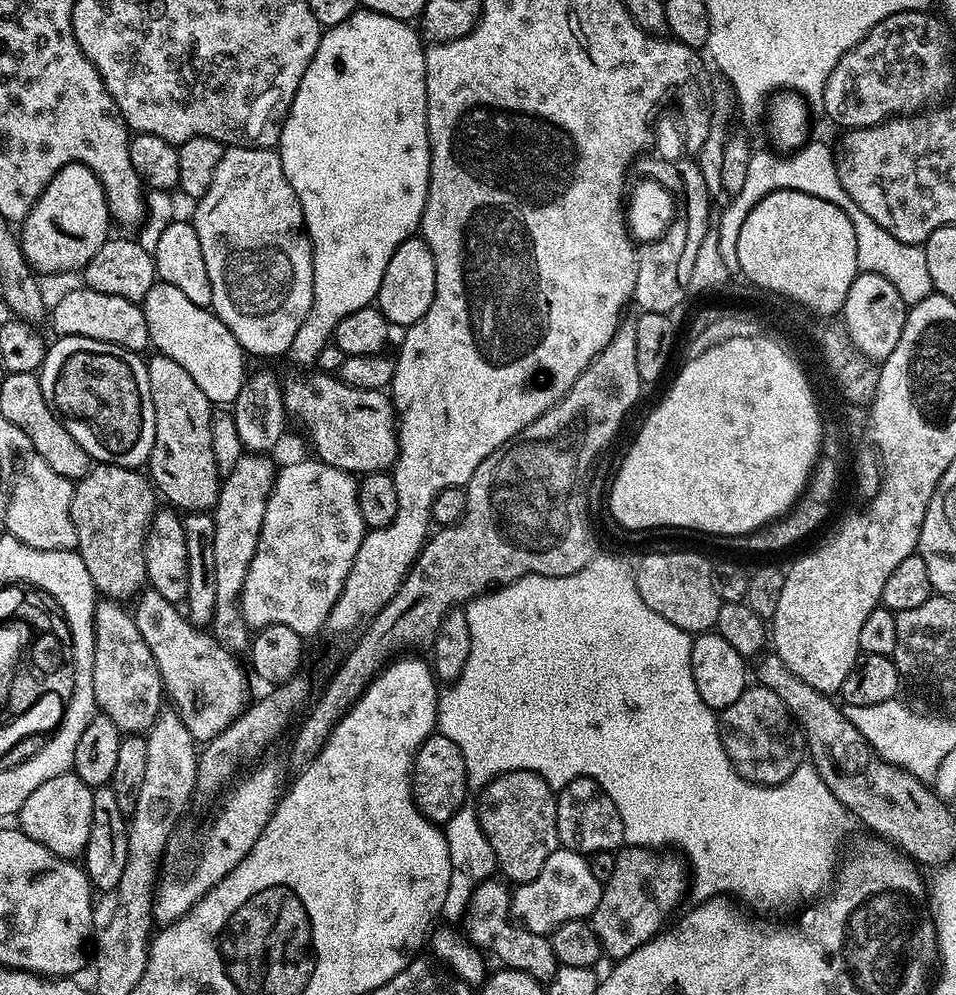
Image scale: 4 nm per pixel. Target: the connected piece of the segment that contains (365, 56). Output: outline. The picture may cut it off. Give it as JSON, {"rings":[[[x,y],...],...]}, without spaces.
{"rings":[[[357,10],[354,14],[350,14],[350,18],[346,18],[346,22],[338,22],[338,26],[327,29],[321,35],[318,50],[314,54],[310,66],[306,66],[306,74],[302,74],[302,82],[294,94],[284,123],[280,126],[278,151],[282,170],[286,174],[286,182],[290,182],[290,186],[294,186],[294,194],[302,206],[304,231],[308,233],[308,240],[312,243],[312,265],[314,266],[310,314],[306,314],[302,326],[298,326],[298,334],[294,334],[294,342],[287,351],[287,355],[292,356],[294,363],[304,367],[301,369],[308,370],[315,365],[318,354],[322,354],[322,350],[333,339],[338,322],[342,322],[342,318],[346,318],[346,314],[354,314],[354,310],[367,308],[375,301],[378,290],[382,286],[382,274],[386,274],[386,266],[390,263],[390,257],[394,255],[394,250],[398,250],[398,246],[402,246],[402,242],[417,235],[420,219],[426,206],[428,183],[430,182],[425,51],[421,33],[409,21],[390,18],[381,12]]]}

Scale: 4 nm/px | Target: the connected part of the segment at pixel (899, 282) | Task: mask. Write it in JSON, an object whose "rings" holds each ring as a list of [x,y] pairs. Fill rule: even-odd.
{"rings":[[[816,138],[809,139],[807,144],[796,149],[795,152],[781,154],[776,150],[768,152],[753,151],[750,158],[750,167],[746,170],[746,178],[742,185],[742,190],[738,190],[729,200],[728,205],[720,212],[720,224],[718,230],[718,251],[722,254],[723,265],[730,274],[740,272],[738,266],[738,230],[742,230],[742,222],[746,222],[746,214],[766,194],[777,192],[778,190],[798,190],[806,194],[814,194],[823,200],[834,202],[850,218],[854,226],[854,242],[858,246],[857,269],[860,272],[873,272],[882,274],[882,278],[894,285],[894,290],[898,290],[898,295],[904,300],[905,304],[911,306],[922,302],[922,298],[933,295],[932,279],[930,278],[930,266],[926,266],[926,254],[923,247],[919,244],[907,244],[898,242],[890,230],[882,230],[850,194],[842,186],[838,178],[838,170],[832,152]]]}

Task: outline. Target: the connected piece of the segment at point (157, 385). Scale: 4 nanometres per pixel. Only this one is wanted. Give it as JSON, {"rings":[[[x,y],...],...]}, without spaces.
{"rings":[[[161,354],[152,355],[146,360],[150,398],[154,402],[154,446],[146,465],[147,475],[157,493],[163,499],[165,496],[169,500],[165,501],[173,509],[184,514],[211,513],[218,502],[222,483],[222,473],[214,458],[214,445],[210,443],[214,405],[174,359]]]}

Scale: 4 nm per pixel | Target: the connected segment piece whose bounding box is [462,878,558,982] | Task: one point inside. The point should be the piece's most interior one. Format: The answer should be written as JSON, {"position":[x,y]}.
{"position":[489,925]}

